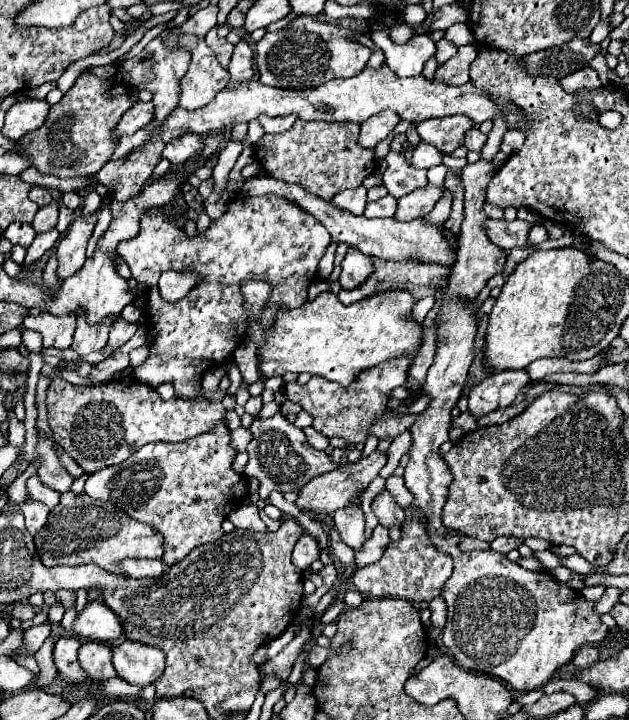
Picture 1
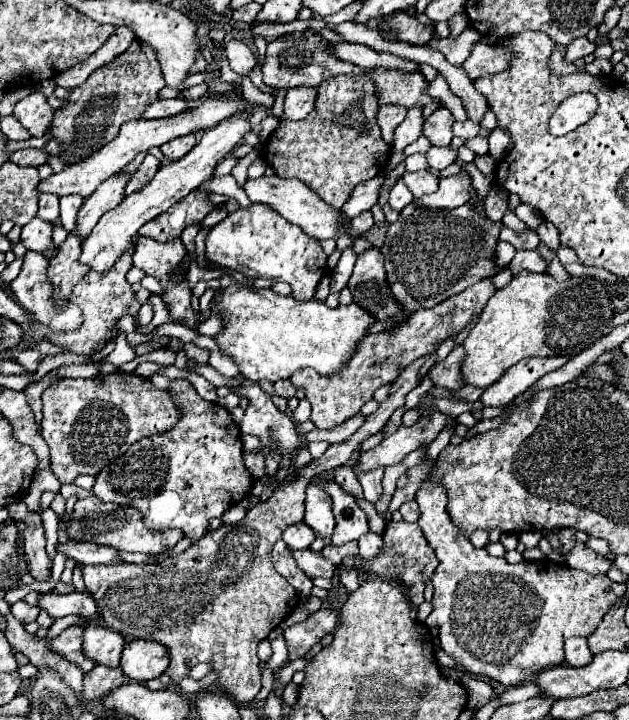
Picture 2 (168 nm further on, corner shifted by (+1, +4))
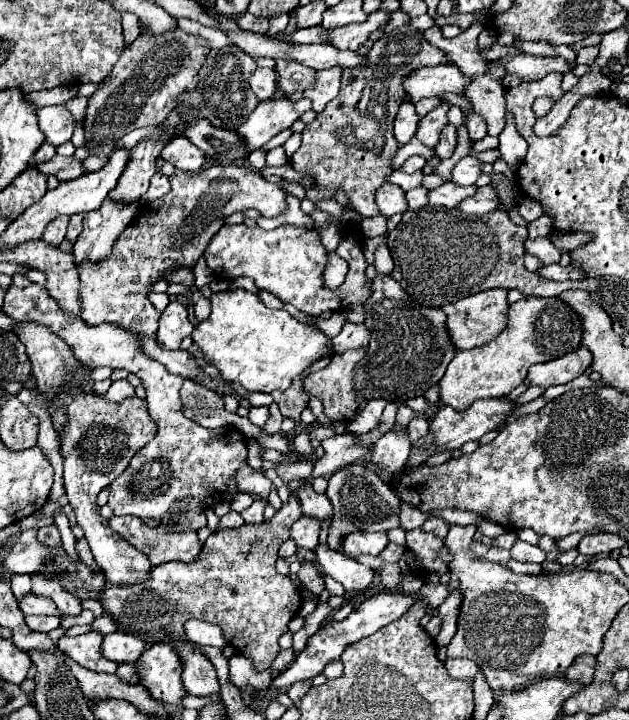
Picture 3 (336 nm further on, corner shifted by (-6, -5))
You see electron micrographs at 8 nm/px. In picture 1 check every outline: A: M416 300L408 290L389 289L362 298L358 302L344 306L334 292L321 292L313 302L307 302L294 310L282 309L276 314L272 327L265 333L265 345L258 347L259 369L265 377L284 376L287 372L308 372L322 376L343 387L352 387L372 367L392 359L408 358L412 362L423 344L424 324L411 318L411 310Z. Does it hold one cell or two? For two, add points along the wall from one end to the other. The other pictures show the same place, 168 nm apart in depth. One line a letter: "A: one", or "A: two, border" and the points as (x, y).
A: one

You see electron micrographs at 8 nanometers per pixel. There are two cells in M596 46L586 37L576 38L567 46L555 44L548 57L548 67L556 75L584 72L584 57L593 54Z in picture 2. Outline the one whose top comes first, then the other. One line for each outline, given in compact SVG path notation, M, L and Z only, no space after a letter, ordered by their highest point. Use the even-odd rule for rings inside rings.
M586 37L576 38L576 40L567 45L565 59L568 63L584 59L586 55L594 53L596 46L596 43L590 42Z
M558 44L554 45L554 49L548 57L548 67L552 70L552 73L556 75L566 75L584 72L584 59L578 59L577 61L568 63L565 59L566 48L567 46Z

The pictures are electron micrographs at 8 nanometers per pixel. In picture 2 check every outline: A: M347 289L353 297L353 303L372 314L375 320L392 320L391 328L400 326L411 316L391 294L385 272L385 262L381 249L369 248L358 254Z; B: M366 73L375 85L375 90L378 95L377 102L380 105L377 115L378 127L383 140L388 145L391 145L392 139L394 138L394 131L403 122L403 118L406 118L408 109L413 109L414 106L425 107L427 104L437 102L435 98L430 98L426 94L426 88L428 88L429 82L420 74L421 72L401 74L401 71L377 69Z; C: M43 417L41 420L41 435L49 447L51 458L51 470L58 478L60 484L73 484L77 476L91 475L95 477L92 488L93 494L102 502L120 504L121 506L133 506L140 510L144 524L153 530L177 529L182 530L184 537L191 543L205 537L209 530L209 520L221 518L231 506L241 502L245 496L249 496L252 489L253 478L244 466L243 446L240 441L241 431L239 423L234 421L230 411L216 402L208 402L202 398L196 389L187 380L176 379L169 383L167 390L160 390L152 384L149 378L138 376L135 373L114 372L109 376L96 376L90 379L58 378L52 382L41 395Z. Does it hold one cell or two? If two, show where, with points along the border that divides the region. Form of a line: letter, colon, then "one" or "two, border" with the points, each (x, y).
A: one
B: two, border (380, 105), (386, 103), (399, 104), (407, 109)
C: two, border (167, 390), (179, 414), (177, 421), (162, 433), (141, 437), (94, 476)

